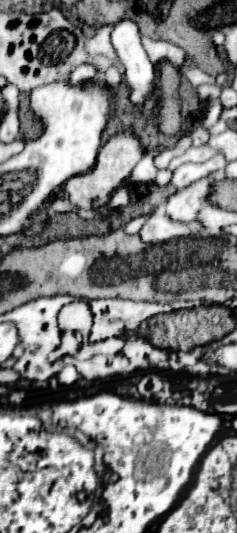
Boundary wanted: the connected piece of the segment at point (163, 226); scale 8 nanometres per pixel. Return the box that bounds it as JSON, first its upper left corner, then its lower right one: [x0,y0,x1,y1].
[140,212,200,244]

